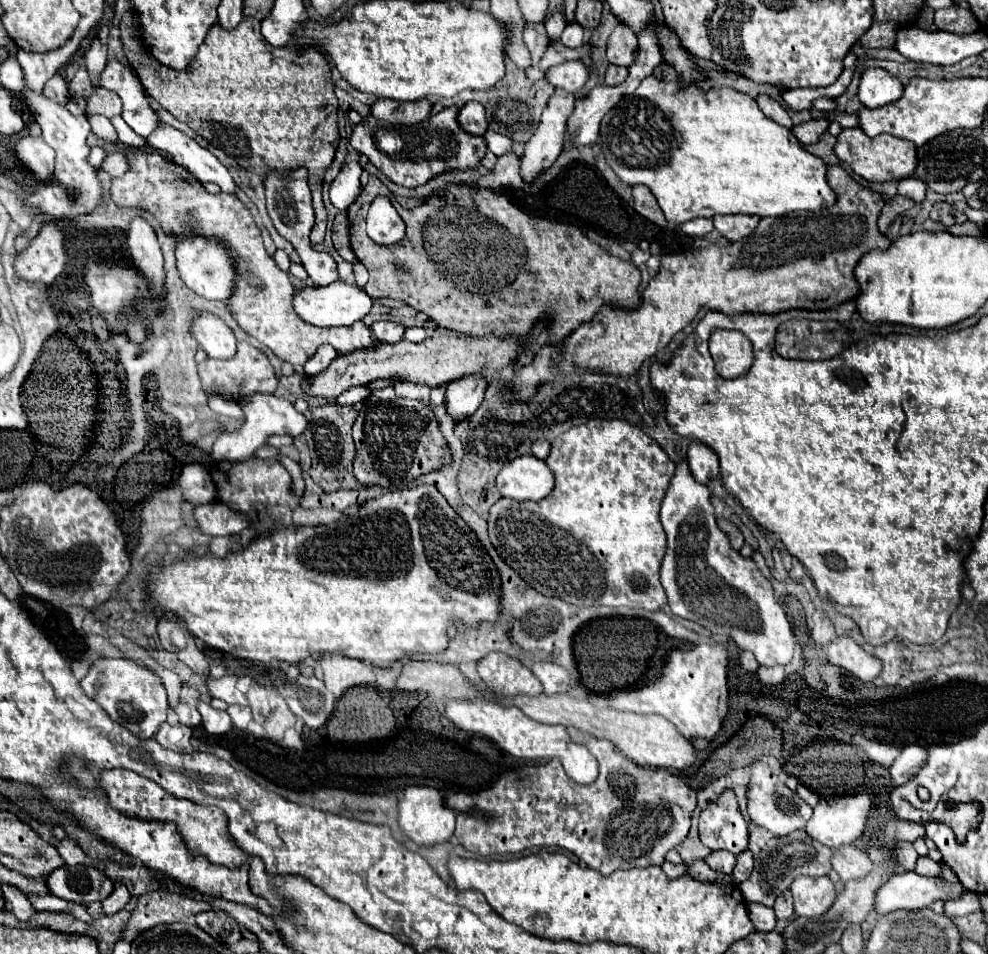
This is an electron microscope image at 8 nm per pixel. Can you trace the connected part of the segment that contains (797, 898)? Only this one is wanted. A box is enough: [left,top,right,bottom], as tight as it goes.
[790,877,836,917]

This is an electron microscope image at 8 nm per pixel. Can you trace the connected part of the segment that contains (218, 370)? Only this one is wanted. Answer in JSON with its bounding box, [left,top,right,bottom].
[198,343,278,403]

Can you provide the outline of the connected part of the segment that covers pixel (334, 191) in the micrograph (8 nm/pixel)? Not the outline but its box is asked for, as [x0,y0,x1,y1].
[330,161,362,211]

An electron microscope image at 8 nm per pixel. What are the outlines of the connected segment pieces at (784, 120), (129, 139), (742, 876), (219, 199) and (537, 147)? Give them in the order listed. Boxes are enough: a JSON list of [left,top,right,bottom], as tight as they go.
[[755,95,794,129],[111,115,146,147],[732,849,752,883],[112,153,374,365],[522,89,576,181]]

